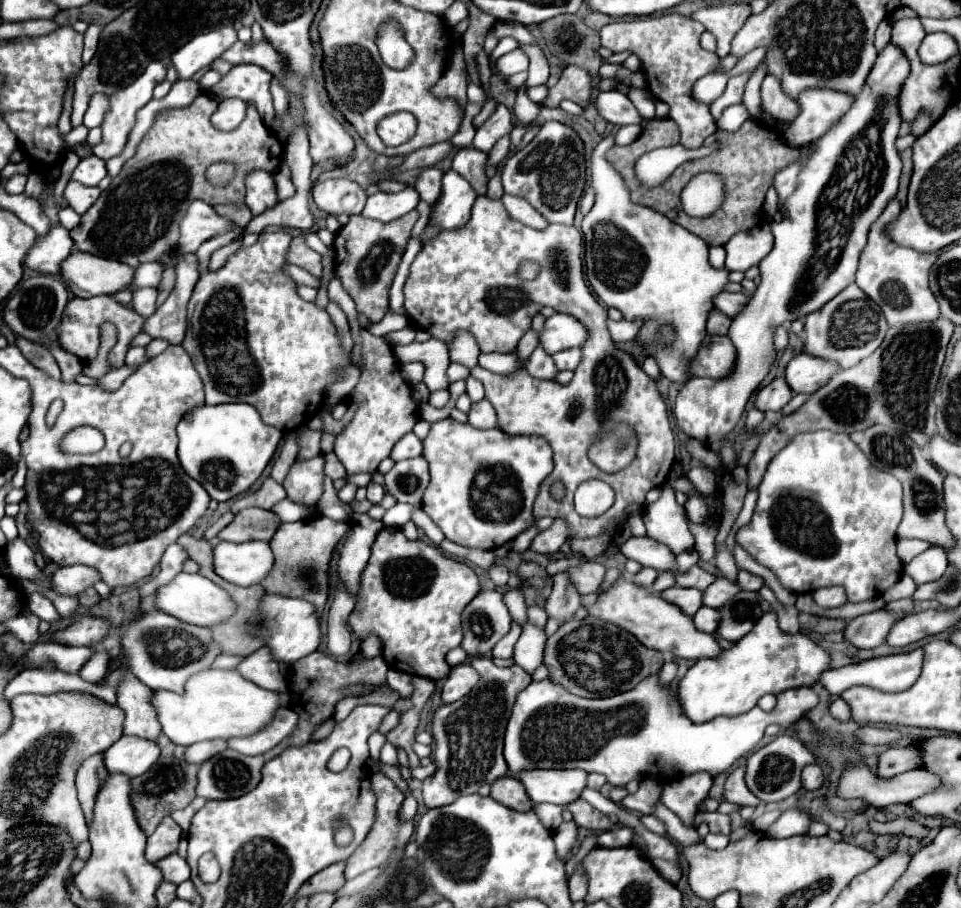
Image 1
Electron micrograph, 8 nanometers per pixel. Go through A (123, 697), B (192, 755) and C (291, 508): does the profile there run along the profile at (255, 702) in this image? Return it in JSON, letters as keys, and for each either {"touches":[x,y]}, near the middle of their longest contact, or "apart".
{"A":{"touches":[155,711]},"B":{"touches":[206,740]},"C":"apart"}

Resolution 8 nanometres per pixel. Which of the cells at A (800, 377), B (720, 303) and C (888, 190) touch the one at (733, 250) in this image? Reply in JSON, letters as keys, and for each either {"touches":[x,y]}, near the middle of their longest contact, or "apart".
{"A":"apart","B":"apart","C":{"touches":[773,243]}}

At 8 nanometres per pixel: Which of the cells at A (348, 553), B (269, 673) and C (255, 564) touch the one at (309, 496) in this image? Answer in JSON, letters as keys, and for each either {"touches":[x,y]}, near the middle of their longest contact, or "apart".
{"A":"apart","B":"apart","C":"apart"}

